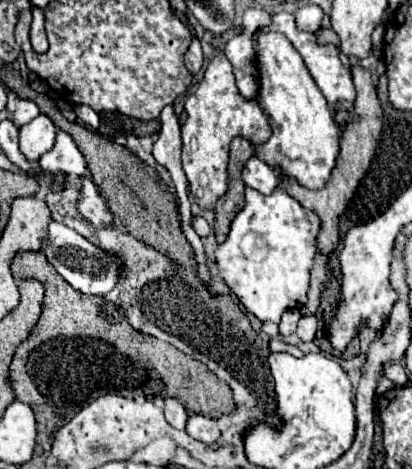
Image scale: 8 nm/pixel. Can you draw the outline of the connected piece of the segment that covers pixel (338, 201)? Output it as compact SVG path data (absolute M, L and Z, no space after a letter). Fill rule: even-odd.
M354 64L352 66L352 80L354 80L354 86L356 86L356 100L352 104L352 120L348 124L342 126L342 132L340 132L340 152L338 152L338 158L336 158L336 166L326 182L324 188L318 188L318 190L310 190L310 188L304 188L302 184L298 184L292 176L284 174L280 166L276 166L274 170L282 176L282 186L284 190L294 196L302 206L314 210L318 216L320 216L320 234L318 234L318 252L314 256L314 266L312 266L312 274L310 274L310 290L308 290L308 306L304 304L300 308L300 312L304 316L310 316L318 310L320 306L320 292L322 292L322 286L326 284L328 280L328 254L336 248L338 244L338 218L340 214L346 210L348 206L348 200L354 196L358 184L360 184L360 178L364 176L364 172L368 170L370 162L372 162L372 156L376 152L376 144L378 144L378 138L380 138L380 132L382 132L382 126L384 126L384 112L382 112L382 106L380 106L380 100L376 96L376 86L372 84L372 74L370 70Z

